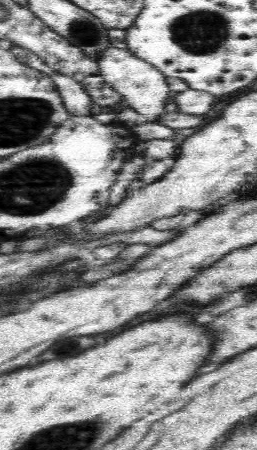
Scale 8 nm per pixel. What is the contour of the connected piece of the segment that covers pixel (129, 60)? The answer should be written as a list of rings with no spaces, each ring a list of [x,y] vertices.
[[[104,48],[96,57],[99,72],[109,86],[123,95],[126,105],[139,113],[139,122],[157,121],[161,115],[170,110],[172,91],[167,84],[167,76],[151,63],[136,57],[127,49]]]

